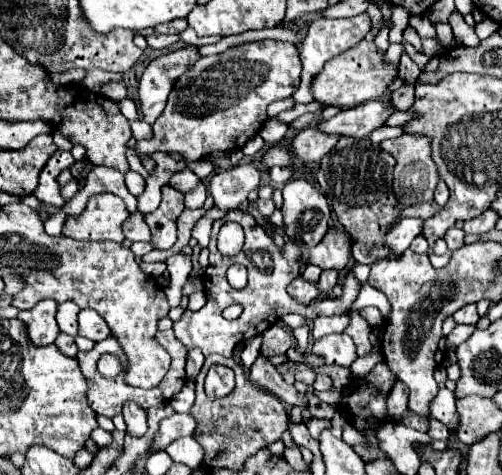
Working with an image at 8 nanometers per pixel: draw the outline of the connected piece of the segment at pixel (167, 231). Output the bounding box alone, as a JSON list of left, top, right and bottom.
[143,185,185,249]

